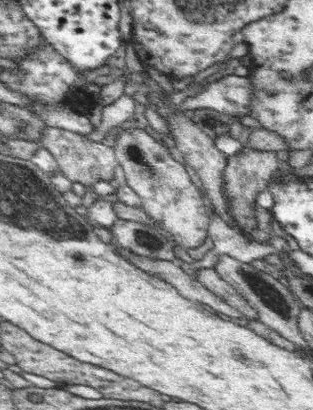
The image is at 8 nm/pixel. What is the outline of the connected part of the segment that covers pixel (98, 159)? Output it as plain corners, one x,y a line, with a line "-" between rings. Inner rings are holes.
45,127
43,137
40,141
41,147
51,151
52,157
58,164
59,170
73,181
74,185
80,187
92,186
97,181
116,182
113,175
118,162
115,156
115,149
107,147
101,142
85,141
79,133
58,129
55,127

